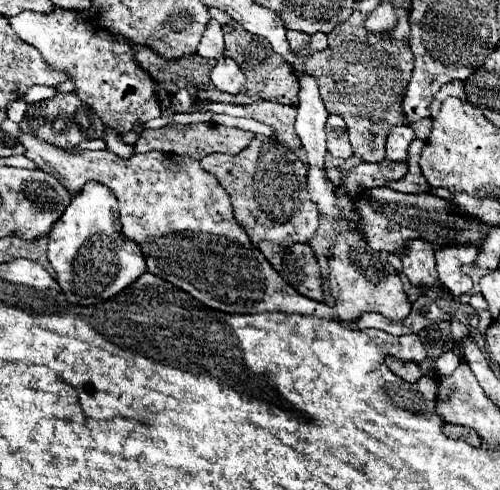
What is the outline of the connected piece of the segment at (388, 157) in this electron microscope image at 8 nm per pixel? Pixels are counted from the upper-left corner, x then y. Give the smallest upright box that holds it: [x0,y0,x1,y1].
[385,125,415,163]

